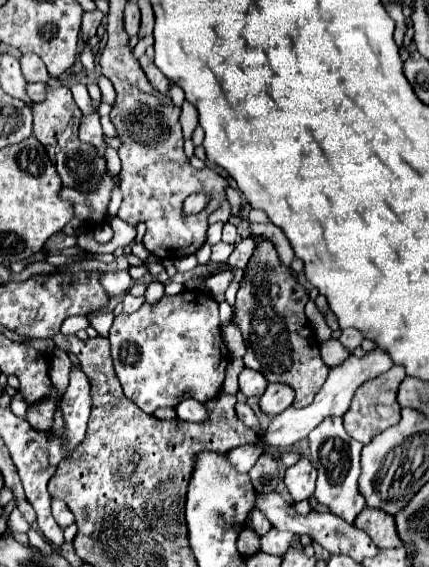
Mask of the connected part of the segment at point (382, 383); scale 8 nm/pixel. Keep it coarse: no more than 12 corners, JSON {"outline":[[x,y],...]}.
{"outline":[[403,365],[365,381],[343,415],[345,431],[371,443],[401,421]]}

